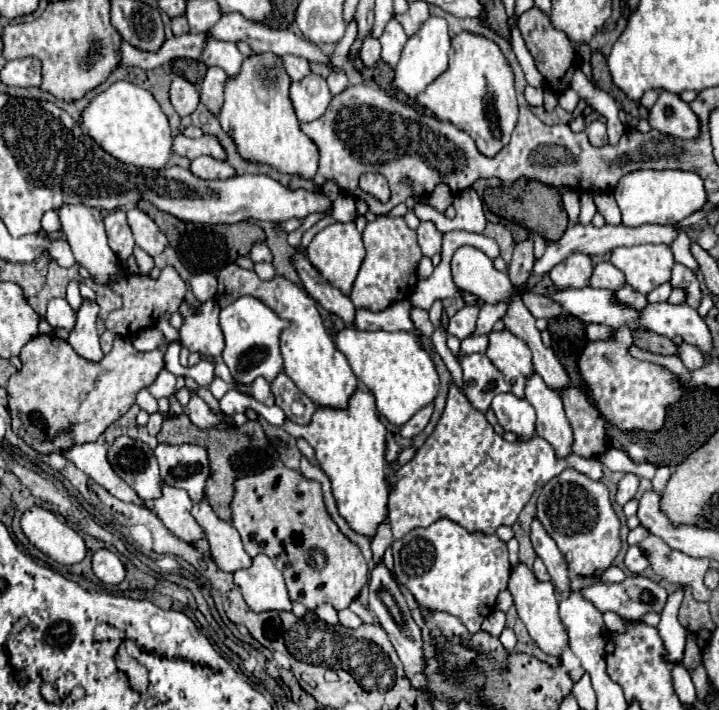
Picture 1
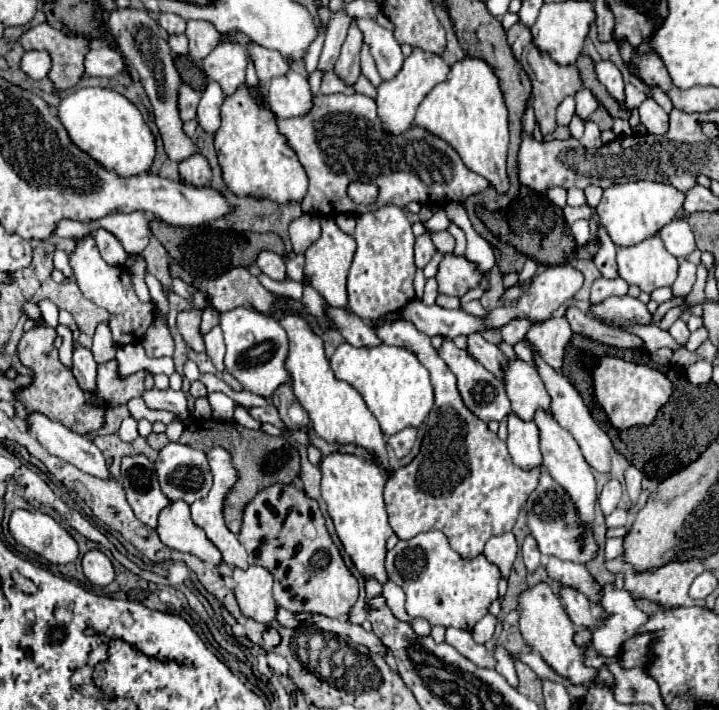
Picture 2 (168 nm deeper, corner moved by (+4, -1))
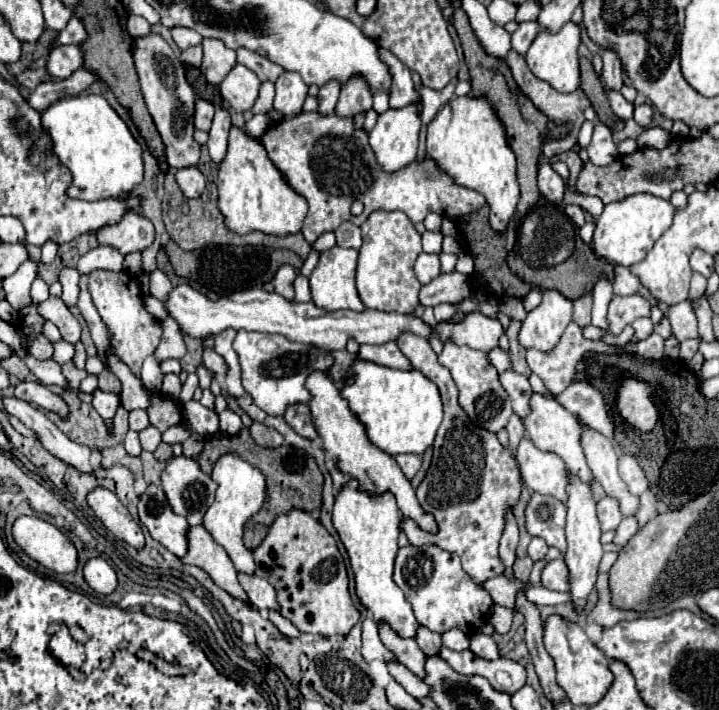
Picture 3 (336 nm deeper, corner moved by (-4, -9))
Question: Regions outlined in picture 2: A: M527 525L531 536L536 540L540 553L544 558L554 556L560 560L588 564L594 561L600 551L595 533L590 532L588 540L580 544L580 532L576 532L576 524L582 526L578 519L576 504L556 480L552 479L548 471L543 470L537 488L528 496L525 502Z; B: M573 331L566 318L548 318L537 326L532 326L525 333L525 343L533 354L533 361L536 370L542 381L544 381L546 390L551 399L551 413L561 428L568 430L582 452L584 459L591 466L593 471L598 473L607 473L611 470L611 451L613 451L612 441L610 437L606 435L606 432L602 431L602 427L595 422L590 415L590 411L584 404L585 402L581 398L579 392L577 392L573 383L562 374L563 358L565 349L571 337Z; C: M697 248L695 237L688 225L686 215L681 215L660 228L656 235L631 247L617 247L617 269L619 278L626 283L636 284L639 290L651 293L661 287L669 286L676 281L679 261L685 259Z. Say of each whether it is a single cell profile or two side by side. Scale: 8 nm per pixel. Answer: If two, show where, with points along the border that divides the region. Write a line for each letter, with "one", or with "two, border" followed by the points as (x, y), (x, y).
A: one
B: two, border (524, 340), (526, 339), (551, 367), (560, 371)
C: two, border (655, 235), (661, 240), (664, 247), (679, 260)

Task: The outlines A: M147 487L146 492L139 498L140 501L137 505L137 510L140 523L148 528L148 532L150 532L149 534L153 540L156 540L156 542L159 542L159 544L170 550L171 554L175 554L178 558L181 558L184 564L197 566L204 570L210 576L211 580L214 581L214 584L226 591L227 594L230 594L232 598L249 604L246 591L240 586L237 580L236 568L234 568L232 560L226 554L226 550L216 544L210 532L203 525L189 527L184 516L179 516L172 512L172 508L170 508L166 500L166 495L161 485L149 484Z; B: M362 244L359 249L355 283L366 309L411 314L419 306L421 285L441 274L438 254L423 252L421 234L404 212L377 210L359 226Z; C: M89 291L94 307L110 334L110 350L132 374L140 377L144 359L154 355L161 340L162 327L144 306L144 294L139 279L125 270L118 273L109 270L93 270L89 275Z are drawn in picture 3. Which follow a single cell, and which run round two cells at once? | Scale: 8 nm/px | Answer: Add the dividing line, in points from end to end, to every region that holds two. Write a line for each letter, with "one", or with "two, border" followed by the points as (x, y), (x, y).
A: two, border (189, 527), (186, 535), (187, 551), (181, 559)
B: two, border (422, 252), (415, 259), (413, 266), (415, 278), (421, 284)
C: one

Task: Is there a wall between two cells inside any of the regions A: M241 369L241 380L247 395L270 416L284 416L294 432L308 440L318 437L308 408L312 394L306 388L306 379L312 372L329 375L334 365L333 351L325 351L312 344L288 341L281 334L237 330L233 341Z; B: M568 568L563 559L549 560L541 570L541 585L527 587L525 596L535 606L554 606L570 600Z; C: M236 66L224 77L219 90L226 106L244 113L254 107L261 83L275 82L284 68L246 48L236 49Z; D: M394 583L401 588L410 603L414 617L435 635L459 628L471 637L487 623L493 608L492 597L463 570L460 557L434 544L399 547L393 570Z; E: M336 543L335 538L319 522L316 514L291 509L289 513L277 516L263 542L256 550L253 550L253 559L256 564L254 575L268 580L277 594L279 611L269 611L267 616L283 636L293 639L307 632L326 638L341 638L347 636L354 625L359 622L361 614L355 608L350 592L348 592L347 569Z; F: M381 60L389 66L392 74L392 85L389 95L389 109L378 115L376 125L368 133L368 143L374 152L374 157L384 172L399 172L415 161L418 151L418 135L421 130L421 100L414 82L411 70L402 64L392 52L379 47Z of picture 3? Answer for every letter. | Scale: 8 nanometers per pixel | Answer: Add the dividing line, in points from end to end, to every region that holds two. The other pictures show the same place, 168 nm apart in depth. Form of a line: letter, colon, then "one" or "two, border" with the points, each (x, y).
A: two, border (307, 404), (302, 402), (294, 403), (282, 414)
B: two, border (540, 585), (552, 590), (567, 591)
C: two, border (237, 64), (245, 65), (261, 82)
D: one
E: two, border (279, 610), (290, 622), (300, 633)
F: two, border (420, 105), (409, 103), (403, 107), (389, 109)

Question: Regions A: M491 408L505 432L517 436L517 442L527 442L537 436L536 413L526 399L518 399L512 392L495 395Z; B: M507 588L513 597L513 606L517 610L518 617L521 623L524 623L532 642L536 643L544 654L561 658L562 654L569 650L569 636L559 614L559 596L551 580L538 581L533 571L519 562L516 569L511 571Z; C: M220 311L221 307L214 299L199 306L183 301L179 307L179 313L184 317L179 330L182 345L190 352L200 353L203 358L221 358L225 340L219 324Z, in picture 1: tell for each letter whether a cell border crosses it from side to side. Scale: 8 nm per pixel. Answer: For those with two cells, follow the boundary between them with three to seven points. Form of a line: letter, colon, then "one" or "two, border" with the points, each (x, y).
A: one
B: one
C: one

